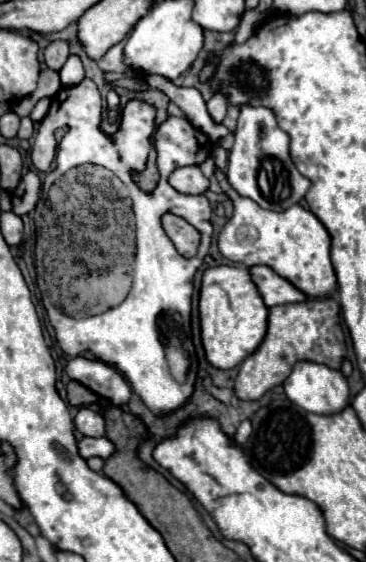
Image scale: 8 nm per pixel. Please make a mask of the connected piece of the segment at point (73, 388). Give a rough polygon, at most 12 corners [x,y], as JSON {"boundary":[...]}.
{"boundary":[[77,381],[67,385],[67,401],[79,403],[99,403],[99,397]]}

